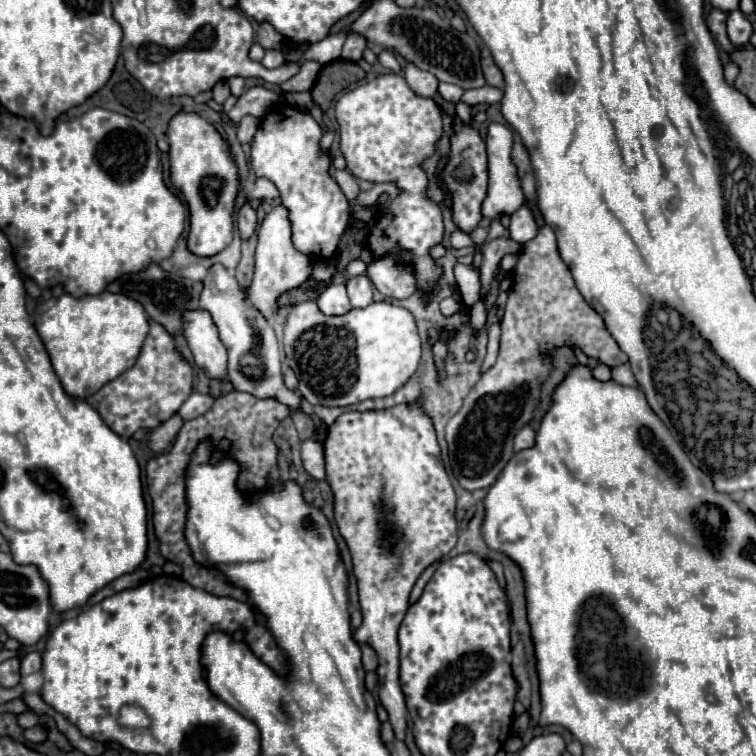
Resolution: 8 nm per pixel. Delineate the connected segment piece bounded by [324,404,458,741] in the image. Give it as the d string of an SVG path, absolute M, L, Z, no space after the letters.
M392 406L386 410L370 412L344 412L328 428L324 442L326 456L326 480L334 494L334 520L342 538L346 540L354 574L358 580L358 598L362 610L362 624L354 630L352 638L356 644L370 644L378 654L378 698L388 712L388 720L394 728L396 739L404 741L406 736L406 702L398 680L398 626L410 606L410 592L418 576L434 560L444 558L458 540L456 524L456 496L450 478L444 470L436 432L430 418L420 406Z

